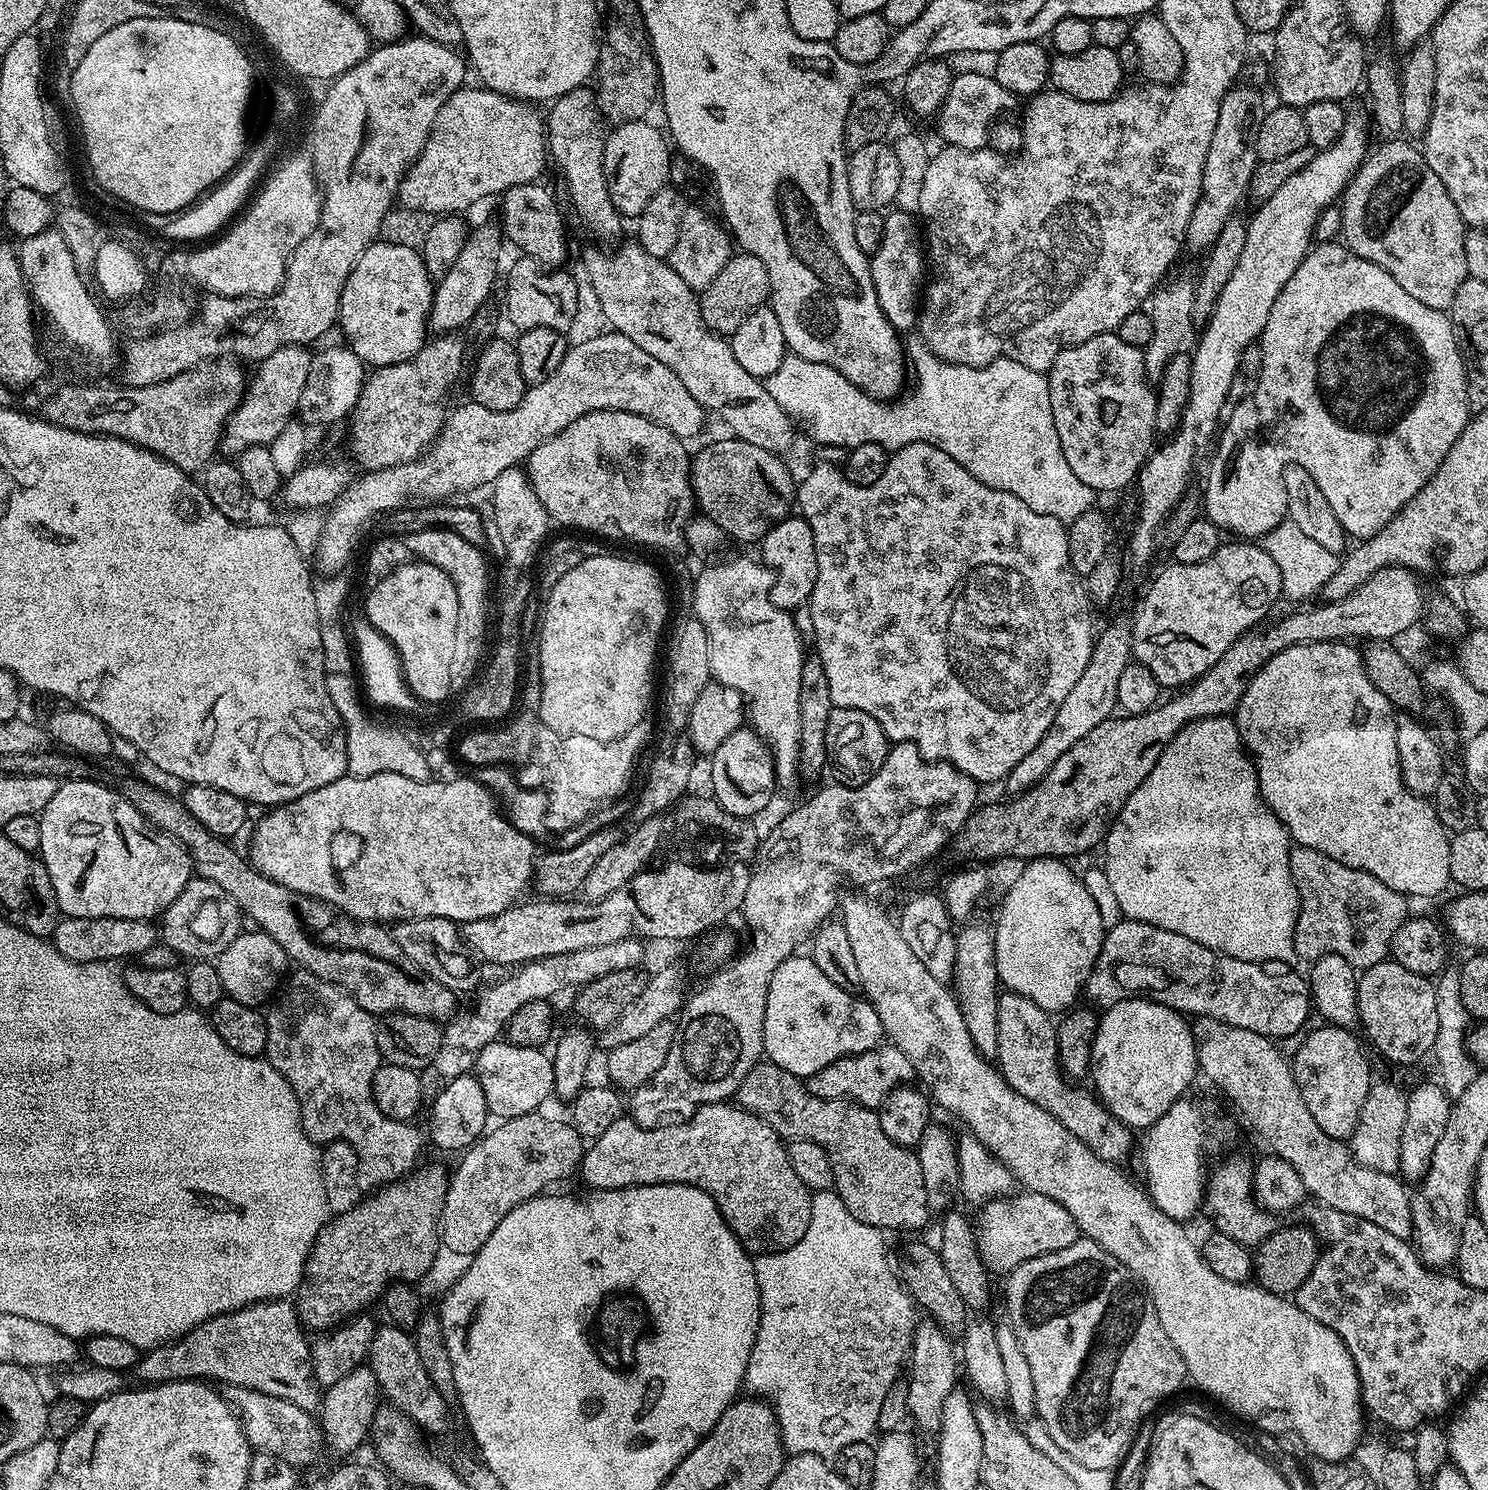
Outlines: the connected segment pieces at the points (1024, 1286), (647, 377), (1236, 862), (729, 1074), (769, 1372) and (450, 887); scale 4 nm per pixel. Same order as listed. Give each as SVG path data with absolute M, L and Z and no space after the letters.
M1077 1238L1050 1254L1023 1260L1007 1273L1006 1280L1007 1319L1014 1334L1018 1334L1026 1362L1030 1362L1036 1416L1050 1430L1050 1438L1082 1466L1090 1466L1090 1470L1119 1468L1128 1447L1136 1440L1136 1433L1147 1421L1144 1419L1167 1396L1174 1395L1188 1376L1182 1354L1166 1338L1147 1291L1118 1258L1087 1238Z
M613 330L605 331L606 332L602 333L601 336L592 336L589 340L582 341L581 344L573 343L571 347L569 347L567 354L562 358L558 370L554 374L550 374L550 378L546 378L546 382L538 382L537 384L531 385L531 387L525 391L522 402L518 402L518 406L514 406L514 410L486 410L486 406L482 406L475 402L460 404L453 410L453 412L451 409L450 415L445 419L444 425L446 426L447 431L444 432L444 437L440 440L439 447L435 449L431 456L428 456L428 459L420 460L420 464L412 464L411 467L396 468L395 471L381 472L379 475L369 476L369 478L364 480L363 483L356 484L356 488L352 489L347 496L339 496L335 504L331 505L329 512L332 513L329 514L328 512L327 515L324 516L324 529L320 531L318 546L314 553L314 559L316 559L317 566L324 571L321 573L343 573L340 571L347 566L348 559L350 559L351 556L354 556L354 553L357 551L356 547L352 545L353 536L355 536L358 530L362 528L363 524L366 522L366 518L369 517L369 513L372 513L373 509L384 508L387 511L389 505L395 506L395 504L400 504L400 502L404 500L404 496L407 496L409 499L417 497L434 497L441 496L441 493L452 492L452 489L457 488L469 488L475 485L480 490L485 486L491 486L494 484L495 479L502 473L502 470L523 465L525 461L527 461L529 454L531 454L532 451L542 442L546 442L554 434L566 430L566 426L570 426L570 422L574 422L578 418L582 418L591 412L633 412L639 416L645 416L647 420L652 420L656 424L662 425L666 430L670 430L670 434L674 434L678 439L685 442L691 441L691 436L698 435L704 428L704 415L706 415L706 409L690 396L689 391L686 390L685 386L682 386L681 379L678 378L677 374L674 374L674 370L670 369L669 366L664 366L662 362L658 362L658 360L652 358L650 354L646 354L645 350L636 346L630 338L624 337L620 332Z
M1231 715L1207 716L1190 722L1169 739L1158 762L1154 762L1154 770L1146 774L1144 781L1130 794L1120 813L1109 826L1107 835L1102 841L1104 876L1108 879L1109 890L1112 891L1109 892L1111 899L1118 902L1124 918L1150 922L1150 926L1158 926L1162 930L1174 930L1174 934L1186 934L1186 938L1194 938L1194 942L1202 942L1202 946L1210 946L1210 950L1221 952L1230 958L1242 958L1246 962L1259 964L1265 964L1267 960L1277 960L1283 964L1295 965L1298 957L1294 950L1292 935L1300 909L1300 895L1290 874L1290 854L1293 847L1294 841L1288 835L1286 826L1269 810L1264 795L1260 793L1256 765L1248 755L1244 743L1240 741L1235 719Z
M896 742L891 745L886 754L886 762L882 762L882 766L865 784L857 784L849 786L839 782L831 782L825 788L820 788L812 797L809 798L805 804L797 806L793 812L788 812L768 834L763 837L765 846L763 847L763 857L757 859L757 866L755 867L755 880L752 884L747 886L746 898L744 899L744 906L742 909L742 917L748 923L748 949L744 953L733 955L719 970L712 976L712 981L705 986L701 992L696 992L687 997L686 1003L679 1013L678 1023L676 1024L676 1037L670 1046L670 1054L666 1054L666 1062L662 1062L658 1074L654 1074L654 1078L646 1081L642 1087L635 1089L631 1093L632 1096L632 1112L630 1112L631 1119L635 1120L637 1124L645 1126L652 1126L657 1123L656 1116L660 1116L663 1112L671 1110L675 1104L692 1104L691 1106L699 1106L701 1104L718 1104L721 1102L728 1102L735 1097L736 1092L740 1089L742 1078L746 1078L746 1074L750 1074L750 1070L755 1064L761 1063L764 1056L764 1019L766 1018L766 994L768 993L768 983L774 974L774 970L778 970L778 966L782 966L782 962L786 962L786 958L797 955L799 944L807 945L812 939L813 932L825 923L833 915L834 900L832 904L832 895L836 892L836 887L839 886L843 880L849 880L852 884L880 884L883 880L892 880L895 876L904 876L910 870L916 870L921 867L920 863L916 861L918 854L912 854L912 842L918 836L918 828L920 824L890 824L896 822L896 818L900 818L902 812L906 812L908 808L918 808L918 806L928 806L934 800L950 800L956 804L956 820L963 825L967 822L968 817L972 815L974 809L977 807L976 791L978 785L975 780L971 780L965 772L959 772L952 764L937 762L935 760L928 760L920 753L918 746L907 742Z
M835 1190L812 1192L812 1213L810 1226L806 1226L806 1234L794 1246L781 1252L770 1252L755 1257L756 1277L760 1291L760 1321L758 1334L754 1342L754 1350L750 1354L750 1362L746 1366L744 1382L747 1391L763 1398L776 1409L776 1422L780 1426L780 1439L789 1453L809 1452L815 1456L835 1458L841 1450L854 1442L862 1442L871 1437L871 1432L877 1431L876 1419L878 1410L882 1410L882 1398L895 1386L902 1376L902 1369L912 1351L912 1339L916 1334L918 1323L918 1305L903 1284L897 1269L888 1261L888 1252L884 1249L885 1233L881 1229L870 1226L866 1222L858 1222L850 1210L846 1210L846 1202Z
M383 772L369 776L346 774L318 790L310 790L310 794L302 794L302 798L292 800L288 804L277 804L265 812L268 813L257 822L256 829L252 832L251 865L266 878L298 894L312 896L317 902L324 903L325 900L325 905L339 910L356 921L399 922L427 916L444 916L447 920L457 922L494 918L494 914L502 914L507 908L513 907L534 880L538 859L537 842L513 826L502 811L497 797L471 775L457 775L454 781L416 781L414 778L402 778L402 774L397 772Z

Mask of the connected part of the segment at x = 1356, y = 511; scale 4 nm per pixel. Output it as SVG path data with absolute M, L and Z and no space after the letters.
M1343 243L1316 244L1309 251L1298 270L1294 270L1290 282L1286 282L1278 298L1274 298L1270 318L1266 318L1266 326L1262 330L1258 345L1262 352L1262 368L1260 376L1254 381L1256 389L1249 400L1242 401L1232 413L1227 413L1211 453L1213 456L1208 464L1208 477L1204 480L1202 512L1207 519L1213 520L1219 526L1221 533L1233 532L1236 535L1233 537L1236 538L1267 536L1268 531L1278 523L1278 478L1284 466L1297 463L1314 478L1347 535L1356 542L1366 541L1378 534L1378 530L1382 530L1382 526L1386 526L1386 522L1390 522L1390 518L1394 518L1394 514L1398 514L1402 506L1406 506L1406 502L1410 502L1410 498L1414 498L1414 494L1418 494L1418 490L1426 486L1426 482L1430 482L1438 466L1442 466L1446 454L1450 454L1450 446L1458 442L1470 419L1468 374L1464 370L1464 356L1460 353L1449 313L1439 312L1418 302L1418 298L1412 297L1407 290L1402 290L1402 286L1398 286L1398 282L1394 282L1394 278L1390 278L1390 274L1386 274L1382 266L1366 258L1358 258L1358 254L1351 252Z

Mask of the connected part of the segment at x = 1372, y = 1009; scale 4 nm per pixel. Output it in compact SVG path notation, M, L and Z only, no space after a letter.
M1385 958L1374 966L1363 969L1356 981L1356 1014L1359 1027L1364 1027L1363 1035L1368 1035L1367 1043L1377 1048L1392 1064L1416 1064L1424 1055L1432 1052L1438 1038L1438 1002L1436 986L1429 977L1419 976L1406 966L1391 958Z

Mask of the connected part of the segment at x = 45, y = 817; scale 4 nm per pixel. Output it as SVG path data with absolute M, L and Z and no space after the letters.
M92 778L83 780L65 779L57 787L54 798L50 798L50 802L46 802L46 806L43 812L39 813L38 819L41 826L41 844L38 855L50 874L50 882L54 886L56 901L64 916L73 916L74 918L134 918L135 920L155 921L157 918L163 917L164 911L172 905L174 898L178 898L178 894L182 894L182 890L194 879L192 860L188 856L187 849L179 841L160 831L159 828L152 827L144 819L143 814L115 787L112 789L107 788L104 784L95 784Z

